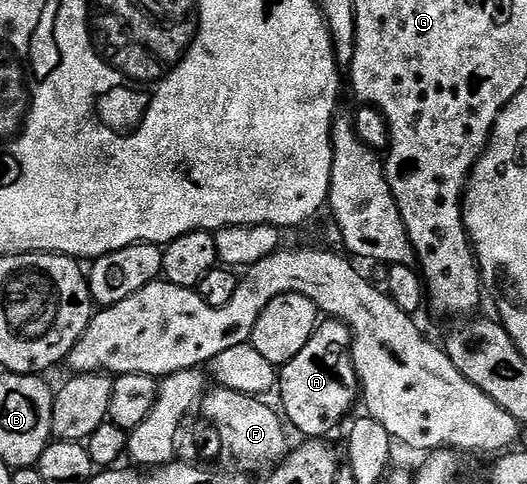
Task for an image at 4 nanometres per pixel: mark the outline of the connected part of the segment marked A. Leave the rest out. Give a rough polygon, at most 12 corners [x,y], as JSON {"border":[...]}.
{"border":[[328,318],[279,369],[279,407],[327,437],[358,404],[348,325]]}

